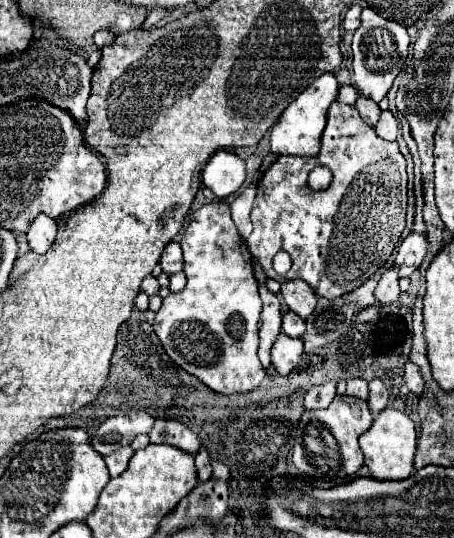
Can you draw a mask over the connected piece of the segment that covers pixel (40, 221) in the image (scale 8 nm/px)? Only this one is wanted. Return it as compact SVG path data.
M39 214L27 232L29 248L35 254L45 254L51 248L55 234L57 234L57 222L45 214Z

